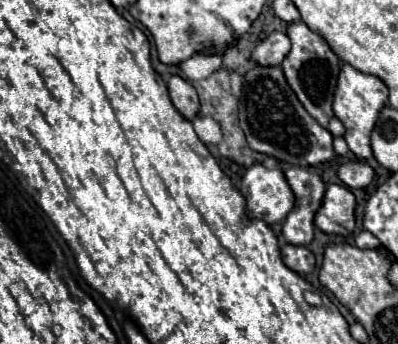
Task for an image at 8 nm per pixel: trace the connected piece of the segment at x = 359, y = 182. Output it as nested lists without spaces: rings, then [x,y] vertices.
[[[350,161],[338,169],[338,177],[344,181],[344,185],[348,185],[350,189],[356,189],[356,187],[370,185],[370,181],[374,179],[374,171],[366,163]]]

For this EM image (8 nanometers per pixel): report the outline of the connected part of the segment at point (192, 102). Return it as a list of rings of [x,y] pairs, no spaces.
[[[170,77],[170,83],[168,83],[168,93],[170,93],[170,99],[174,103],[174,107],[178,109],[178,113],[192,121],[198,113],[200,113],[200,101],[198,101],[198,95],[194,91],[194,87],[184,81],[182,77]]]

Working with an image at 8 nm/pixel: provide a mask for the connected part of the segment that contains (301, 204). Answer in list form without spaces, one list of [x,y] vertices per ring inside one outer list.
[[[284,167],[286,181],[296,197],[294,209],[282,225],[282,235],[290,245],[308,245],[314,237],[314,213],[324,197],[324,181],[302,167]]]

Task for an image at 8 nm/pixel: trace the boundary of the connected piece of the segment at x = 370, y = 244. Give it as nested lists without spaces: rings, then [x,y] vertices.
[[[360,231],[356,237],[354,237],[354,243],[360,247],[360,249],[376,249],[380,243],[374,235],[370,235],[368,231]]]

